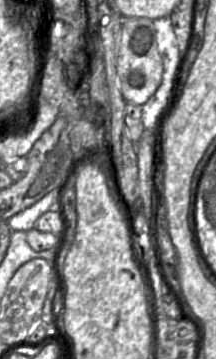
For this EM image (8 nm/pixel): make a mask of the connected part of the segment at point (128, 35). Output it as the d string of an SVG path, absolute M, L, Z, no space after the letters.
M124 17L117 73L126 103L144 105L155 94L163 80L163 60L158 51L153 20L145 17Z

